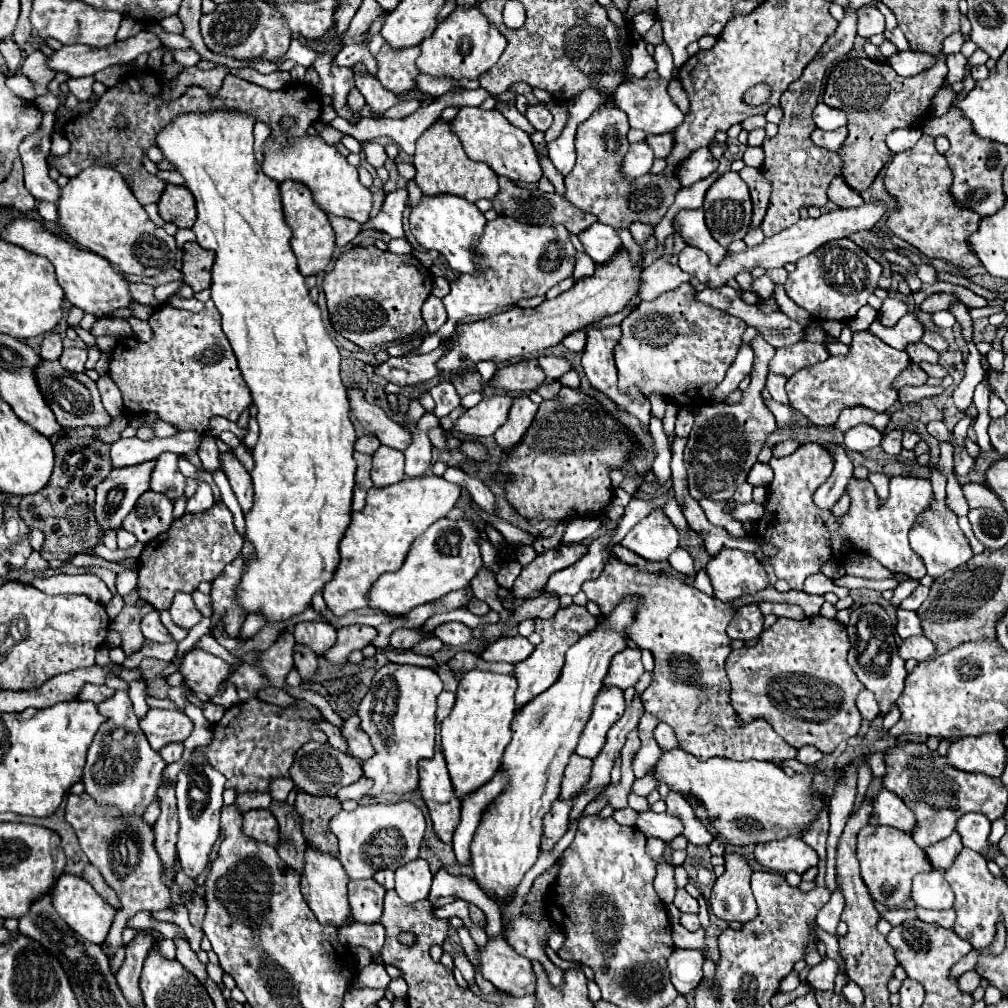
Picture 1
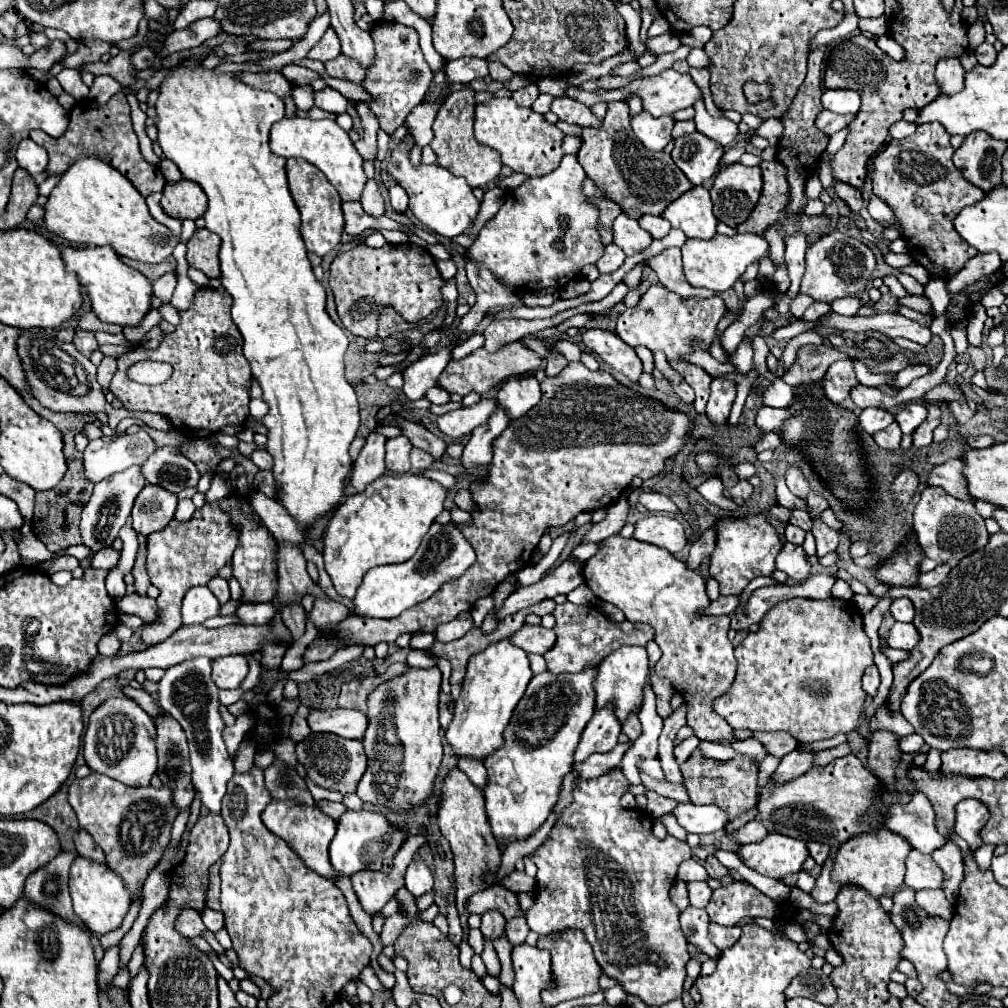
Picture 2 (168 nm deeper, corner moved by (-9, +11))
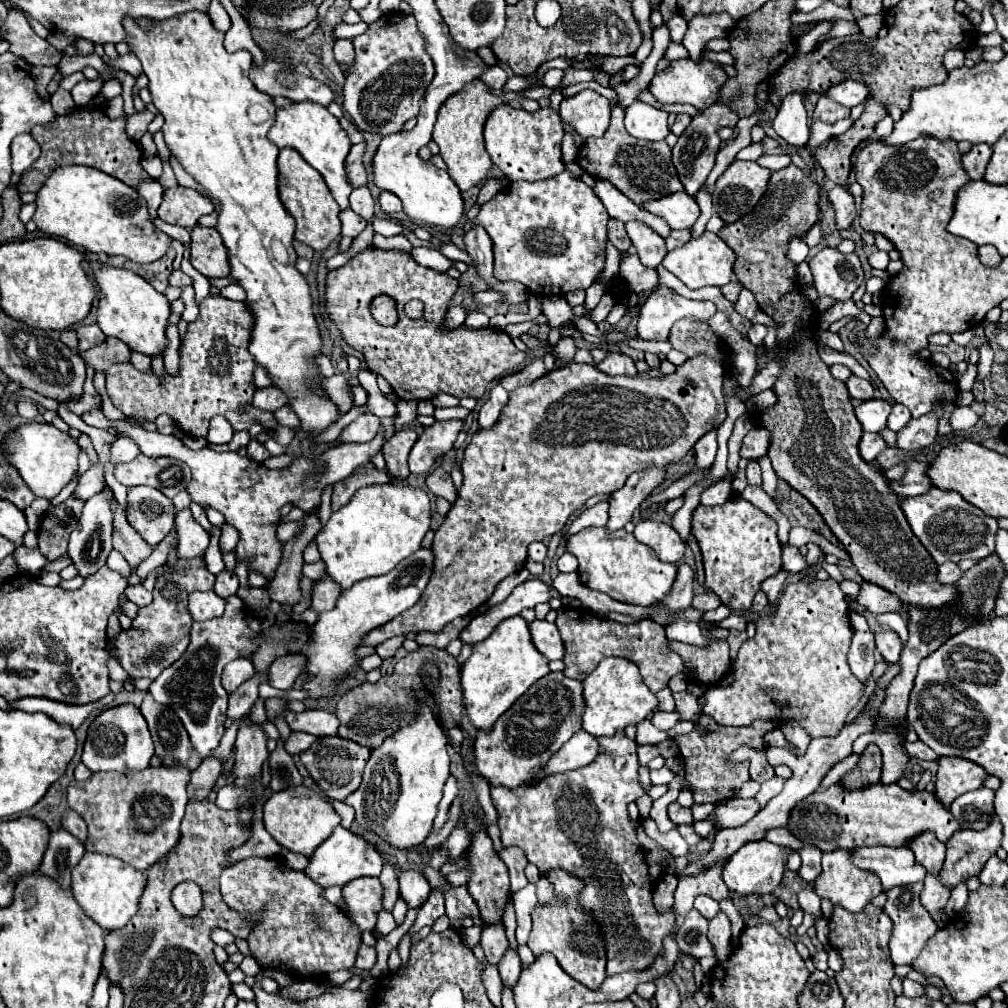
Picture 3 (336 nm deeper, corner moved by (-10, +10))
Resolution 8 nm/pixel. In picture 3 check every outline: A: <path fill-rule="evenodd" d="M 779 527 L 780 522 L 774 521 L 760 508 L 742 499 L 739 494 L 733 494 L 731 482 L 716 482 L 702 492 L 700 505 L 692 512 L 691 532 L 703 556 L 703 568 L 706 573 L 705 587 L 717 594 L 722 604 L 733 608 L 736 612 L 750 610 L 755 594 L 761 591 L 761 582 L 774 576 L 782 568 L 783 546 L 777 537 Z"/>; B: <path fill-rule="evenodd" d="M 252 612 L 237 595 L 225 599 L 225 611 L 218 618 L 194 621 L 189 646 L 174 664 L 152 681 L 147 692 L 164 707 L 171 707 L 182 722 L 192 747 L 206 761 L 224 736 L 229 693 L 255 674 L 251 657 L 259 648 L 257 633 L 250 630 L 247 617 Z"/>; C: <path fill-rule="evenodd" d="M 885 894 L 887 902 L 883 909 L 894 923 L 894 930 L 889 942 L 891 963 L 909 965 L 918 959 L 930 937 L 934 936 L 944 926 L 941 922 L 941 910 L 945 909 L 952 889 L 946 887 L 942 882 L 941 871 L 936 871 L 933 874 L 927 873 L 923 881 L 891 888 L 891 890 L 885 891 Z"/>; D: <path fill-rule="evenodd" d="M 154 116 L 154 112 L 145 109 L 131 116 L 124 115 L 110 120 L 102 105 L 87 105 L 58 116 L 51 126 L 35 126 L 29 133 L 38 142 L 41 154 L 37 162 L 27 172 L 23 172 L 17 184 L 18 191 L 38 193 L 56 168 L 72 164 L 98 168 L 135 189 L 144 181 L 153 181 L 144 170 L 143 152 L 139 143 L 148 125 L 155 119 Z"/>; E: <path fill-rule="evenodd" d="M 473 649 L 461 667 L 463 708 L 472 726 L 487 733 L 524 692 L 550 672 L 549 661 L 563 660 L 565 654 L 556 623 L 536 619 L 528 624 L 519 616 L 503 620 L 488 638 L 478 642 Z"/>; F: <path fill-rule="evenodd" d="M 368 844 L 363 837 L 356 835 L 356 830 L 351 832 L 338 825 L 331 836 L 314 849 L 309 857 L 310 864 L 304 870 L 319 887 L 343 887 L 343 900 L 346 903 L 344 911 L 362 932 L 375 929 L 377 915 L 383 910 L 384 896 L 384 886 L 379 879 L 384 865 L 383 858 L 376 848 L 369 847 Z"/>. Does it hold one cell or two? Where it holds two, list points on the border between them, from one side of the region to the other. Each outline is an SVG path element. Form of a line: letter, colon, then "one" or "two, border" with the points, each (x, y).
A: two, border (733, 495), (724, 503), (700, 505)
B: two, border (250, 658), (237, 657), (232, 659), (222, 669), (220, 683), (229, 692)
C: two, border (923, 881), (923, 887), (919, 895), (922, 907), (933, 918), (939, 928)
D: two, border (127, 116), (125, 131), (131, 139), (138, 143)
E: two, border (529, 624), (528, 631), (531, 641), (548, 661)
F: two, border (378, 877), (361, 876), (351, 879), (342, 886)

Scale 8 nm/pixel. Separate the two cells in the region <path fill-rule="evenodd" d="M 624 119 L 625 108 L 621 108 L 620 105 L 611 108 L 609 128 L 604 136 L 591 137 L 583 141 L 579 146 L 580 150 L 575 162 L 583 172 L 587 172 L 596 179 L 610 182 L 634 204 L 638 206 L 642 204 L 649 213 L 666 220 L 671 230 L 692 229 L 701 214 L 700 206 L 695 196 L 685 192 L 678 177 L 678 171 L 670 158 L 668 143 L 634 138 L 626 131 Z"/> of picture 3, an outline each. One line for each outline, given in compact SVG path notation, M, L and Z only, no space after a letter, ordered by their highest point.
M616 105L611 108L609 128L604 136L591 137L579 146L580 150L578 150L578 158L575 162L583 172L587 172L596 179L600 178L600 180L610 182L638 206L649 200L684 190L680 177L678 177L678 171L670 158L668 143L665 141L649 142L634 138L626 131L624 119L625 108Z
M685 190L649 200L642 205L649 213L666 220L671 230L676 231L692 229L701 214L695 196L690 196Z

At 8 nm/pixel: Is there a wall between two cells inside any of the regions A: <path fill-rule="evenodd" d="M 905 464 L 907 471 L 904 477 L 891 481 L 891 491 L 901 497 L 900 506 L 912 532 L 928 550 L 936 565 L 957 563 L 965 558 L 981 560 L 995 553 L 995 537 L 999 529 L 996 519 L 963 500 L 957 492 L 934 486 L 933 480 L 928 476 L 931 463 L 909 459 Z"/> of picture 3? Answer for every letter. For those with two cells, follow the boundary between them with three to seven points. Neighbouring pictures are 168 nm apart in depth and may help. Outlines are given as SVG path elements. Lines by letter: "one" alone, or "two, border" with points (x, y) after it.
A: two, border (933, 486), (923, 493), (901, 497)

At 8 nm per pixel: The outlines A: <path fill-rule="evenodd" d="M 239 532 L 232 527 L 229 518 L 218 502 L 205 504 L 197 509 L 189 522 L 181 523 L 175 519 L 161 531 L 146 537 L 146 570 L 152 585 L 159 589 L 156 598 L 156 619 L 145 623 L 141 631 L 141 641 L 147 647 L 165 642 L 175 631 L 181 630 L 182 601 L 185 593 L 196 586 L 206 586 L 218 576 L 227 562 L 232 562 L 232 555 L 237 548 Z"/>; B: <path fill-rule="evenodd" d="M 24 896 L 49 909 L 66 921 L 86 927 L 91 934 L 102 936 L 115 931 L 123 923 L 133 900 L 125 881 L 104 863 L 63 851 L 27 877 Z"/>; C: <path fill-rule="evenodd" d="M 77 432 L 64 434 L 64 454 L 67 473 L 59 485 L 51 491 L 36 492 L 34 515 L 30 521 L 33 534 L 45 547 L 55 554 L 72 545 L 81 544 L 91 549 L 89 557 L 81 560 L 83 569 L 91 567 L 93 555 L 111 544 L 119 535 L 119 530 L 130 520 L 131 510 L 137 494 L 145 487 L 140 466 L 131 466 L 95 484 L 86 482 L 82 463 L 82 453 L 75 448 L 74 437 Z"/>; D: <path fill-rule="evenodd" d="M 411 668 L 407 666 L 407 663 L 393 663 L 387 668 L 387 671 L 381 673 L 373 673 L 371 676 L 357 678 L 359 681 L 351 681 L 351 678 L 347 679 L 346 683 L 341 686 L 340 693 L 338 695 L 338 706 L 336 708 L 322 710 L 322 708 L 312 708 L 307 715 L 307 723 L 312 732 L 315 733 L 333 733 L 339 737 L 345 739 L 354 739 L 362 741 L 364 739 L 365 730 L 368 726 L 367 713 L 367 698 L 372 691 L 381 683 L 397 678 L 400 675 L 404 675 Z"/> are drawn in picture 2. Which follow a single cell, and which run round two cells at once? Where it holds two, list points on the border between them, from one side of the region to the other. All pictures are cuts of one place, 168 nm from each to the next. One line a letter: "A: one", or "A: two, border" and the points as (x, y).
A: one
B: two, border (78, 855), (72, 861), (69, 868), (67, 887), (72, 910), (85, 926)
C: two, border (94, 484), (88, 501), (80, 510), (77, 520), (82, 542)
D: two, border (338, 706), (353, 708), (365, 714)

